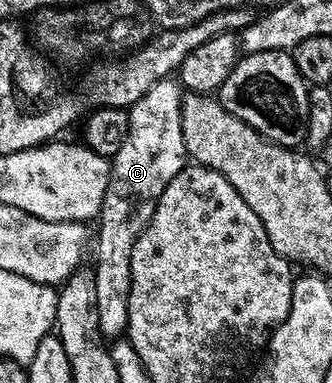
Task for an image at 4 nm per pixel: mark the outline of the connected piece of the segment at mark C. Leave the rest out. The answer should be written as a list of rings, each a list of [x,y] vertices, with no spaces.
[[[172,77],[159,80],[142,96],[129,111],[129,127],[127,140],[123,140],[123,148],[115,152],[111,159],[112,175],[109,187],[99,213],[97,230],[95,226],[95,250],[97,259],[91,263],[93,279],[95,280],[96,305],[99,308],[99,328],[106,339],[117,340],[126,333],[129,325],[129,297],[131,296],[131,252],[135,240],[147,228],[155,208],[159,204],[159,196],[163,196],[163,188],[175,180],[178,172],[187,165],[187,155],[183,142],[183,124],[181,123],[181,102],[183,86]]]

